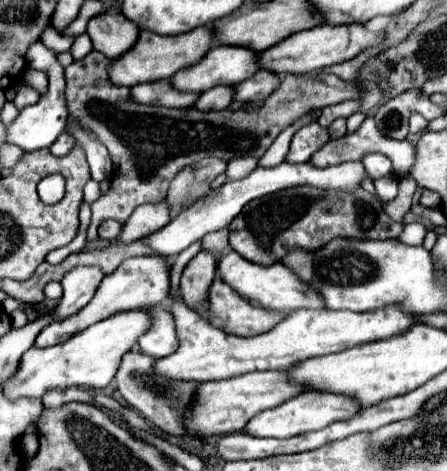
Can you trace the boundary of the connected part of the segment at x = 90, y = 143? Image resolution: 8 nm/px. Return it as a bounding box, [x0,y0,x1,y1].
[74,127,112,183]

